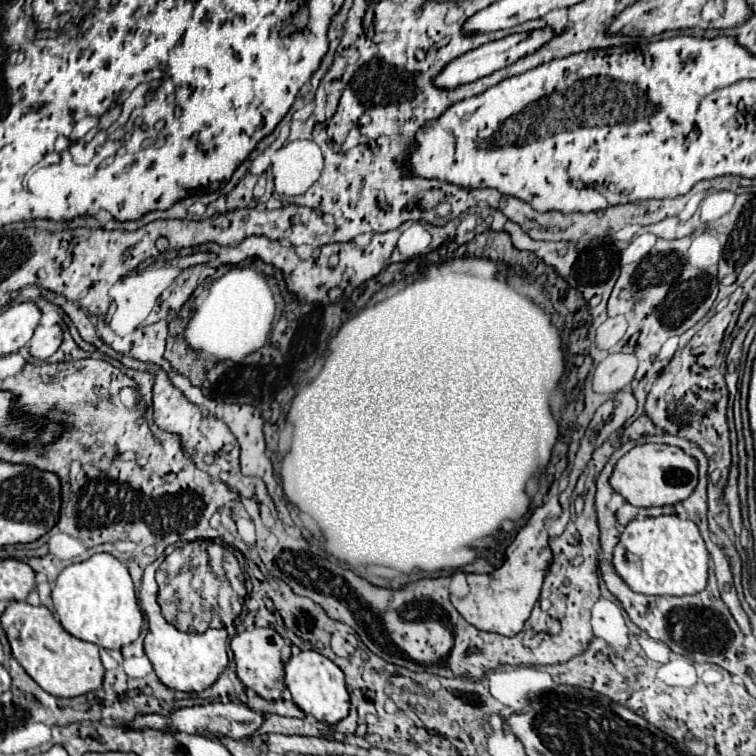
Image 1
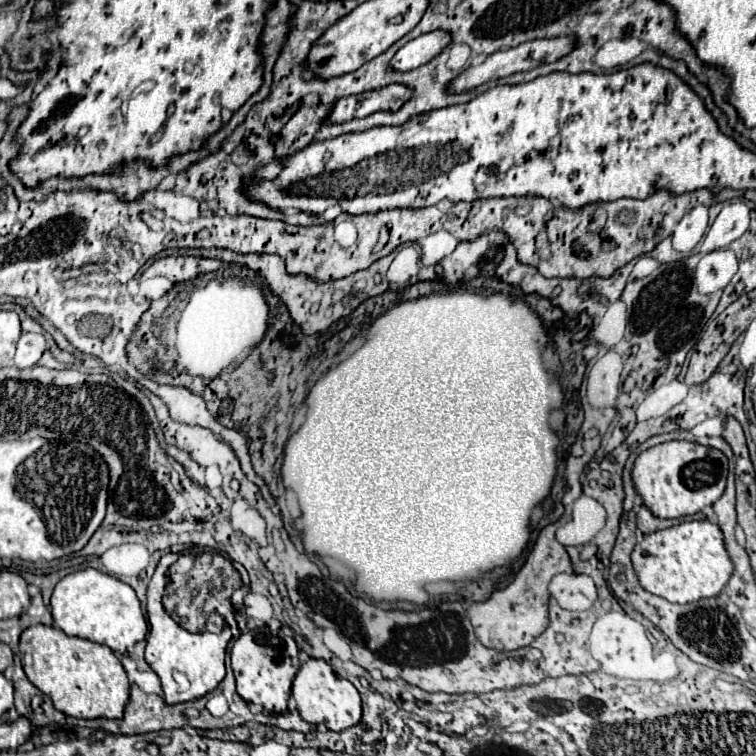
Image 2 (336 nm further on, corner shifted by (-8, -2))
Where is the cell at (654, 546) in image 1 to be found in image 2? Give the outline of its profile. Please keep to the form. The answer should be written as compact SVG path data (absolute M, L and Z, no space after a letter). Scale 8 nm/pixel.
M708 519L686 521L646 535L634 547L632 563L640 585L670 603L692 603L702 597L716 597L734 571L724 535L720 527Z

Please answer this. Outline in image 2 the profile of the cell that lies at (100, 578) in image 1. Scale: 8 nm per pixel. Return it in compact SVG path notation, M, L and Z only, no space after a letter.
M90 567L70 573L58 581L50 599L50 611L54 625L66 635L106 645L116 653L124 653L134 647L148 633L148 625L134 589L112 575Z

